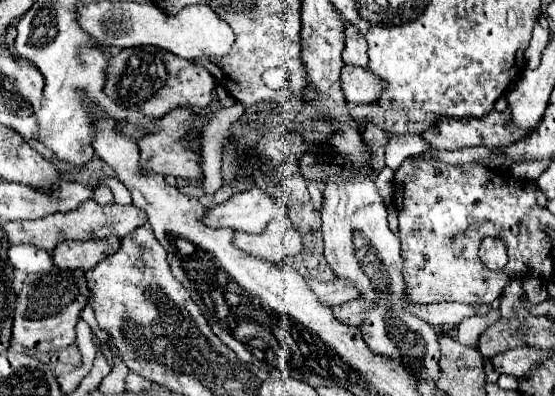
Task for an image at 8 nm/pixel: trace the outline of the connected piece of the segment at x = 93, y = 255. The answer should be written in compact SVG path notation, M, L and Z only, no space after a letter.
M118 237L108 239L88 239L88 241L62 241L54 249L54 265L60 269L90 269L98 265L100 259L116 253L120 245Z

